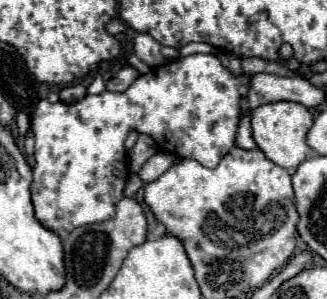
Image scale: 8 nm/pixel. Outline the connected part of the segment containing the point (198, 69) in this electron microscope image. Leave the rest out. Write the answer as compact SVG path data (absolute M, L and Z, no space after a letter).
M190 55L176 59L168 65L156 67L146 75L140 75L126 91L102 91L98 95L86 95L76 103L50 103L42 99L32 115L34 129L34 179L30 185L32 205L36 219L50 231L54 231L62 241L72 233L72 229L108 221L116 213L116 205L122 199L122 189L126 185L126 141L130 131L150 135L160 151L172 153L180 159L196 159L204 167L216 167L220 159L236 145L240 97L246 95L248 75L234 77L216 55Z

